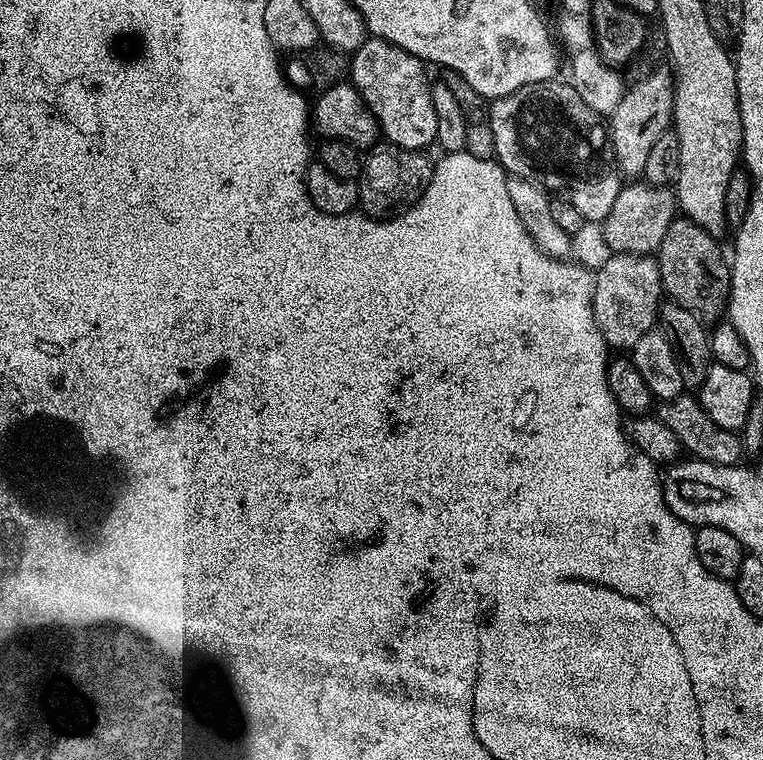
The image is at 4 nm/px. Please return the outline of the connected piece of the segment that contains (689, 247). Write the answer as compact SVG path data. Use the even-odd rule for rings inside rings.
M677 218L666 230L658 251L656 263L660 266L660 282L675 303L686 310L695 312L701 318L716 316L725 311L728 303L728 285L732 274L726 252L719 248L717 237L712 236L702 226L687 218Z

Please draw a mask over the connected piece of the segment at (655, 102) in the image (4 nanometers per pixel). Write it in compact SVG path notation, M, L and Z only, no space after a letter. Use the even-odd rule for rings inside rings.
M671 71L652 72L641 84L636 84L627 89L624 97L618 102L618 106L610 113L612 120L612 136L610 132L610 152L618 165L619 171L625 177L636 178L640 171L648 164L648 159L652 156L652 151L656 148L656 143L664 136L664 131L669 131L672 123L672 90L674 87L674 77Z

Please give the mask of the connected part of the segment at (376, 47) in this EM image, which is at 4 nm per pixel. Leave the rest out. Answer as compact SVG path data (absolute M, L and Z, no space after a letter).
M365 39L364 45L350 56L350 82L360 91L365 101L372 102L381 125L387 128L393 140L399 140L402 147L426 147L436 139L438 118L434 118L430 79L424 71L426 65L423 60L402 50L397 44L391 44L389 40Z

